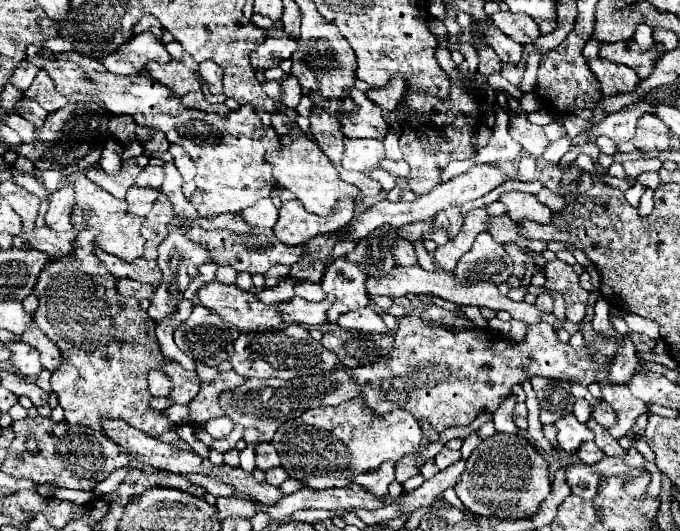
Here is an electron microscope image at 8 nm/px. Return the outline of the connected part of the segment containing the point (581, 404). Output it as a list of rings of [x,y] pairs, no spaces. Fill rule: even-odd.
[[[575,400],[575,408],[573,408],[573,414],[579,422],[587,422],[589,414],[591,414],[591,406],[587,400]]]

